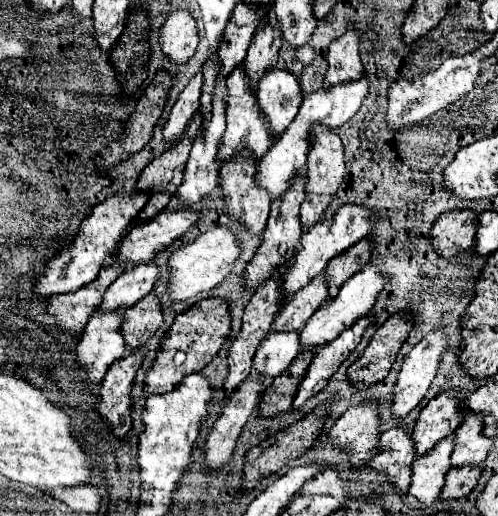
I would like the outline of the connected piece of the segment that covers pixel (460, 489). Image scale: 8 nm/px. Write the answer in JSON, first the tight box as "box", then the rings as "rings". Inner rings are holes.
{"box":[440,467,480,499],"rings":[[[460,467],[460,469],[450,469],[444,489],[440,493],[440,499],[460,499],[466,497],[478,483],[480,477],[478,467]]]}

